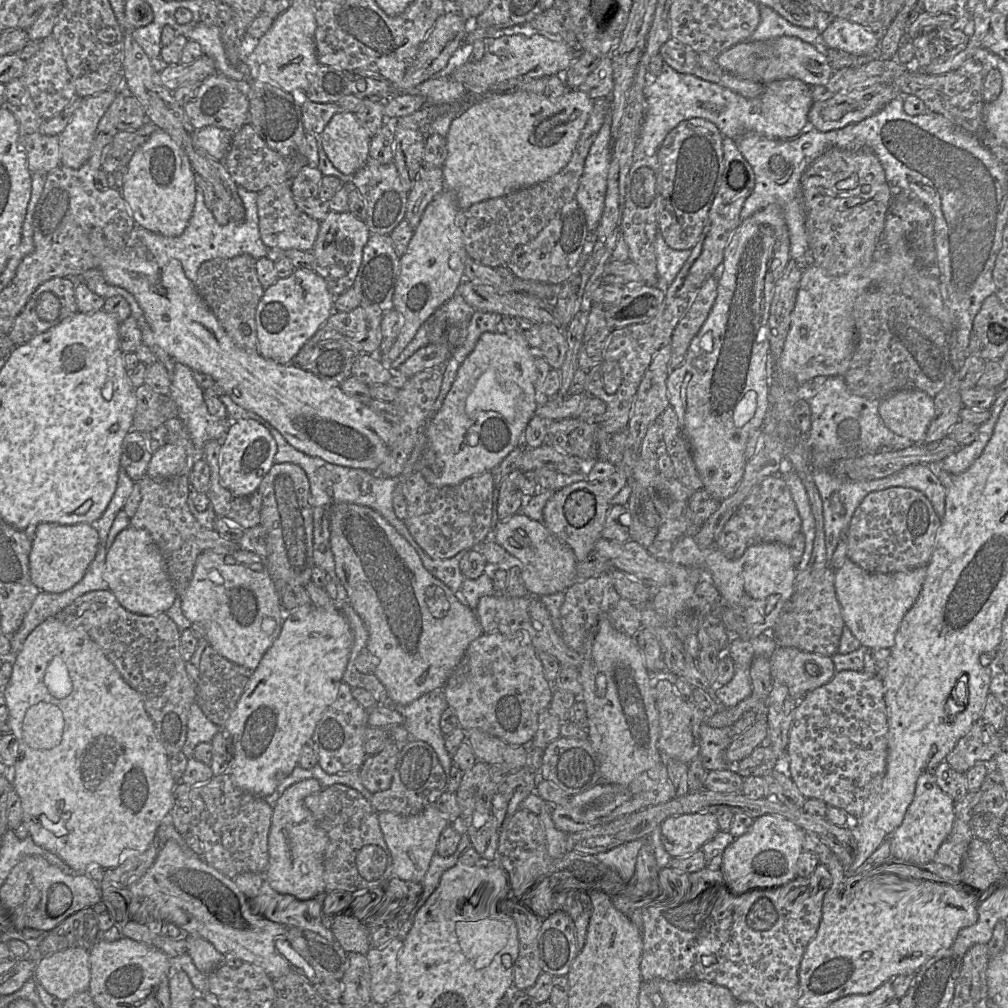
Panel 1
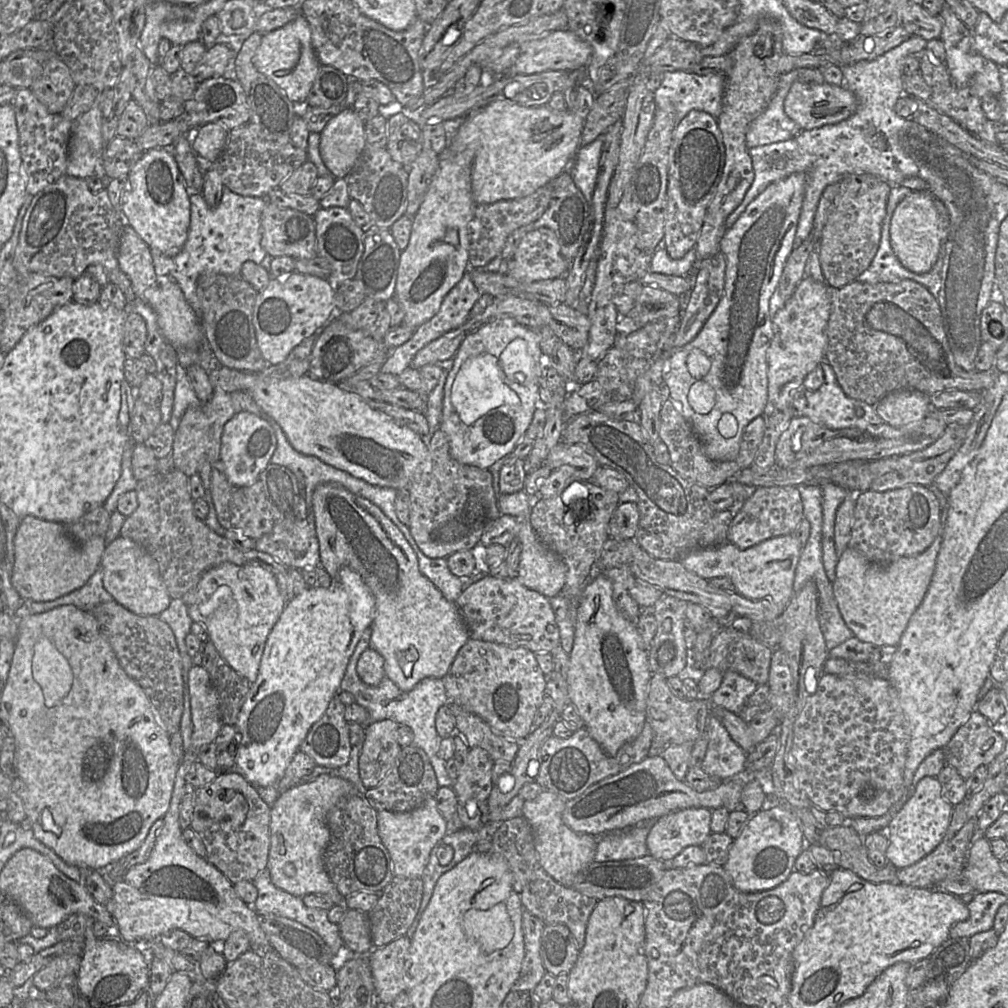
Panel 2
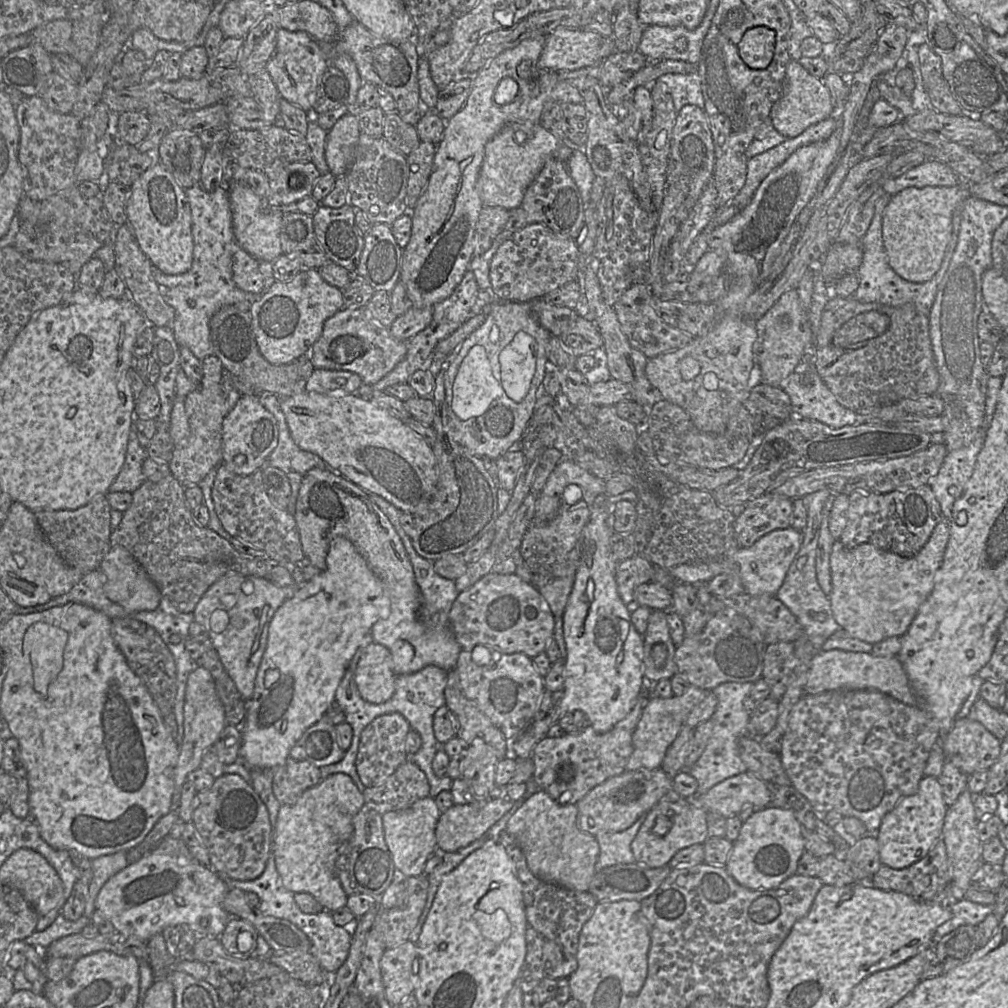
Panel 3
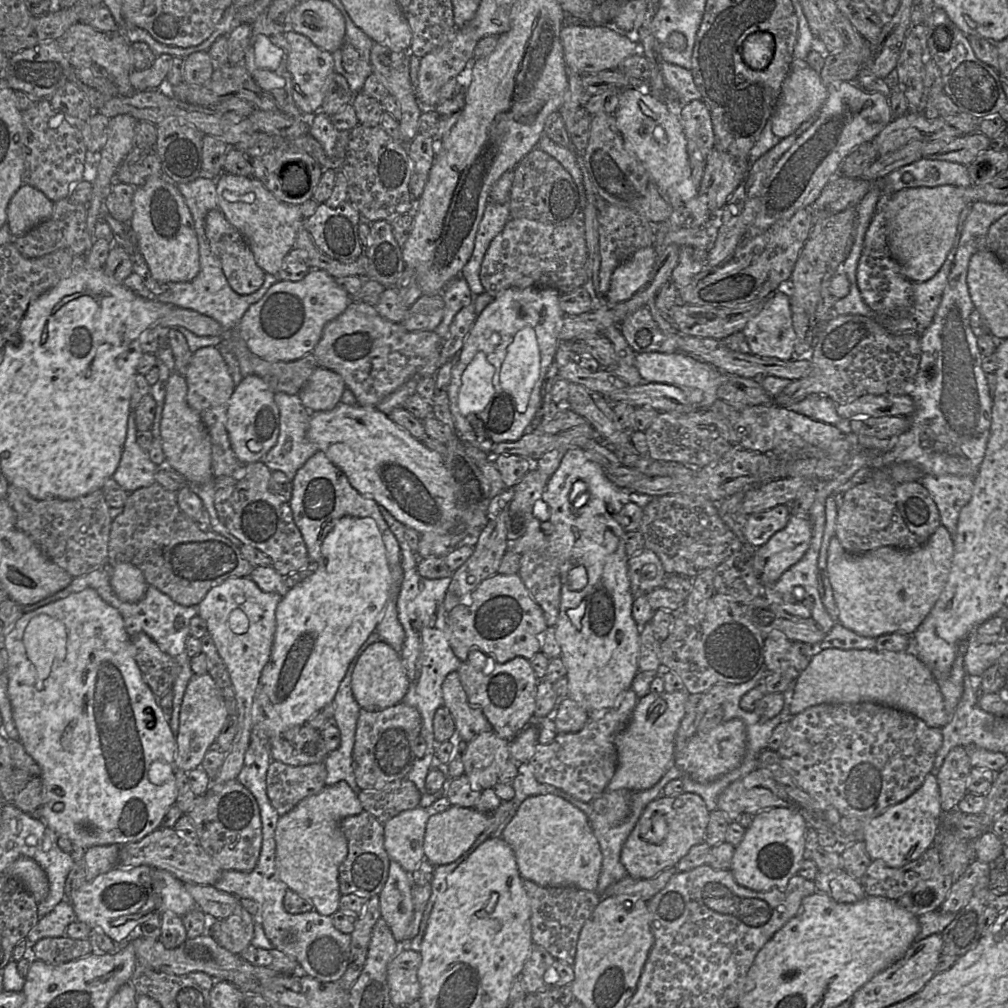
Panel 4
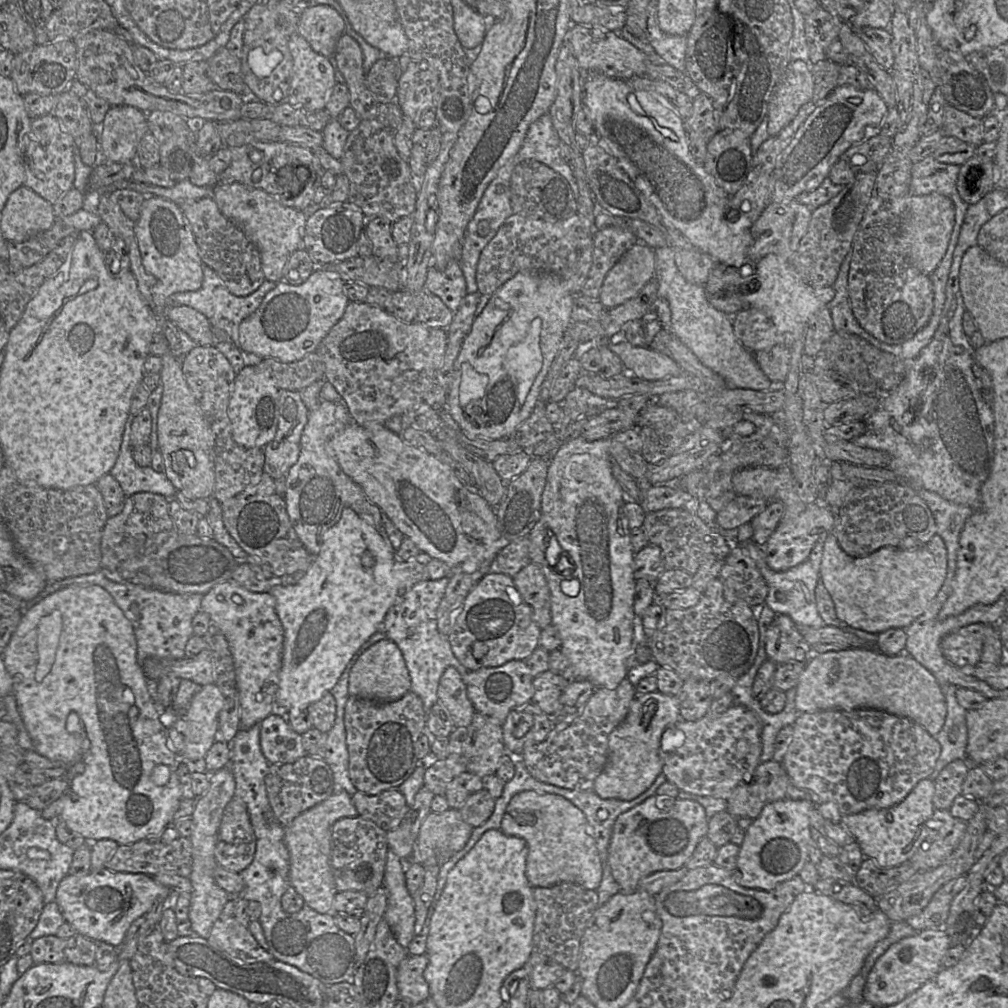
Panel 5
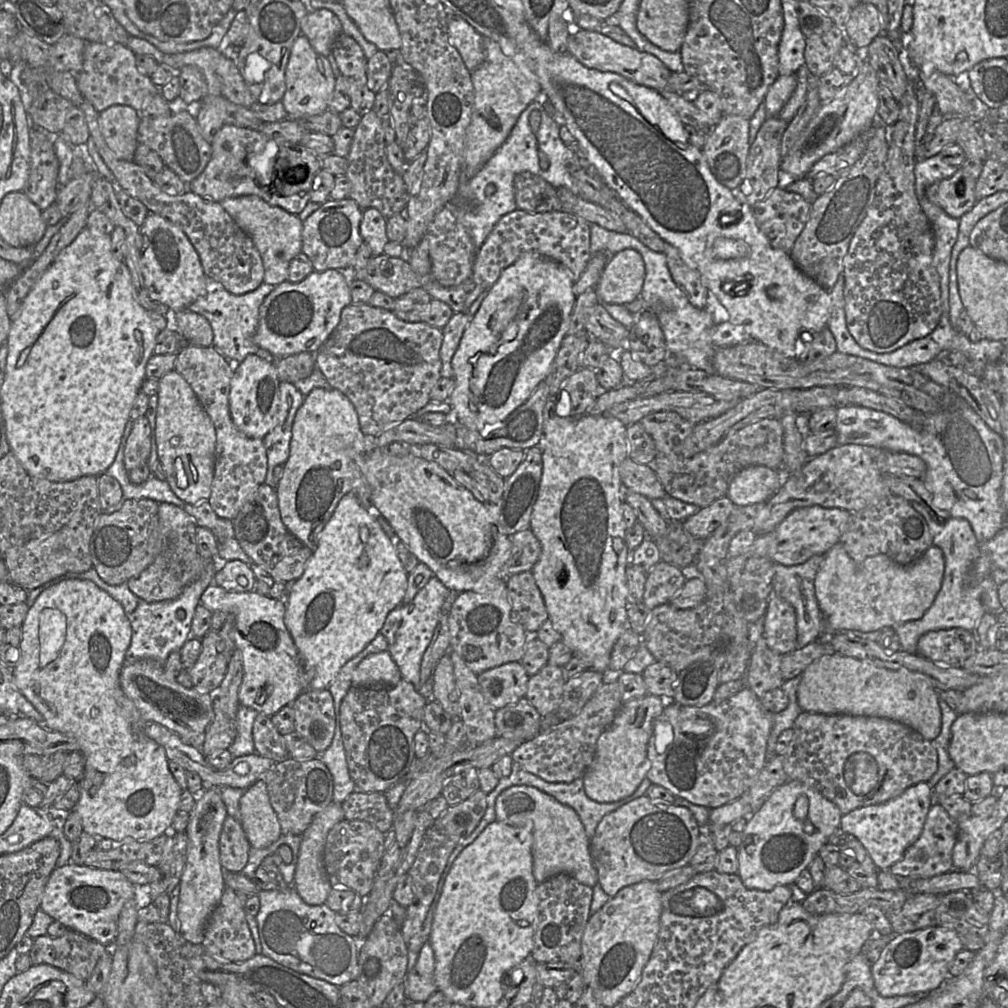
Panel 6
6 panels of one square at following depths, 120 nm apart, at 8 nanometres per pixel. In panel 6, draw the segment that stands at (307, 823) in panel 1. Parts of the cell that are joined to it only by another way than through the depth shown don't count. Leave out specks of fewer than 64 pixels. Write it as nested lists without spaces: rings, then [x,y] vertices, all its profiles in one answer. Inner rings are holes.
[[[332,801],[314,816],[310,826],[302,834],[293,886],[303,901],[309,905],[325,904],[332,888],[324,868],[324,847],[329,831],[343,819],[342,804]]]

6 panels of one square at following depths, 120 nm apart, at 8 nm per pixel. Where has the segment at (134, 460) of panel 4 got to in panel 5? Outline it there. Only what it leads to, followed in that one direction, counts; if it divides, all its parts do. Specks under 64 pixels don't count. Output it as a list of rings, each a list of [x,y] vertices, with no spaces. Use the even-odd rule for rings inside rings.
[[[129,414],[125,423],[120,452],[109,474],[120,484],[126,497],[139,492],[159,494],[172,499],[176,489],[164,473],[158,473],[149,467],[140,467],[132,456],[130,443],[131,427],[134,416]]]

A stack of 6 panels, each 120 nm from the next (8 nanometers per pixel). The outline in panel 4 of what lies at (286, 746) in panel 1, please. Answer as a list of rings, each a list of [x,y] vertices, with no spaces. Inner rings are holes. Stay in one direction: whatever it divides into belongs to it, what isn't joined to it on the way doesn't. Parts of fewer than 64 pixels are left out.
[[[352,516],[341,518],[325,537],[321,547],[321,557],[319,561],[314,564],[314,571],[312,574],[295,587],[290,588],[287,594],[282,597],[276,608],[276,631],[272,650],[270,658],[261,672],[252,705],[252,730],[250,742],[253,739],[260,739],[262,744],[270,744],[272,737],[293,726],[306,724],[313,714],[321,711],[327,704],[333,702],[338,687],[343,680],[351,661],[370,634],[376,631],[376,627],[389,599],[391,587],[392,576],[387,552],[376,522],[372,518],[357,518]]]

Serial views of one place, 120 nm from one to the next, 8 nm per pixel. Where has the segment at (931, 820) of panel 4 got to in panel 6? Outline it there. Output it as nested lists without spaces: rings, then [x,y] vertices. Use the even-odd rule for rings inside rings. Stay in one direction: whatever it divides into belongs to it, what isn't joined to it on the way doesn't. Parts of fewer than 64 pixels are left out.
[[[919,782],[884,803],[860,807],[842,815],[840,828],[858,839],[879,870],[889,870],[920,837],[933,803],[933,788],[928,782]]]

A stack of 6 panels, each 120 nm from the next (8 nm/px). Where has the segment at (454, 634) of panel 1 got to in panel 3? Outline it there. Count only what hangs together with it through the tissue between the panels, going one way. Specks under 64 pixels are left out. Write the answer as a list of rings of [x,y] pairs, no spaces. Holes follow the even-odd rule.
[[[313,468],[306,473],[306,475],[304,476],[304,478],[302,480],[301,487],[299,489],[299,494],[297,497],[297,501],[296,501],[294,518],[296,520],[297,527],[299,530],[300,540],[301,540],[304,555],[312,566],[317,567],[321,571],[324,571],[326,569],[326,556],[328,553],[330,542],[334,538],[336,538],[338,536],[342,536],[342,537],[347,538],[348,540],[350,540],[353,543],[353,545],[355,546],[357,551],[366,560],[370,569],[382,582],[384,588],[386,589],[387,595],[389,597],[389,609],[387,612],[387,616],[380,618],[373,625],[373,627],[371,629],[371,634],[372,634],[374,642],[385,646],[391,652],[392,659],[393,659],[393,671],[396,675],[412,674],[412,673],[418,672],[419,670],[423,669],[424,667],[426,667],[428,665],[438,666],[439,668],[442,668],[443,670],[445,670],[447,672],[455,669],[457,660],[458,660],[458,656],[461,651],[461,647],[458,644],[458,642],[456,641],[453,633],[450,630],[449,619],[448,619],[447,627],[427,627],[426,624],[424,624],[422,622],[422,620],[420,619],[419,611],[420,611],[420,607],[421,607],[421,597],[420,597],[418,586],[416,584],[415,574],[414,574],[410,559],[407,555],[407,552],[404,548],[404,545],[403,545],[399,535],[395,531],[391,522],[389,521],[387,516],[381,511],[381,509],[370,500],[366,491],[364,491],[363,489],[361,489],[360,487],[358,487],[357,485],[352,483],[351,481],[347,480],[345,477],[340,475],[338,472],[332,472],[332,471],[320,469],[320,468]]]

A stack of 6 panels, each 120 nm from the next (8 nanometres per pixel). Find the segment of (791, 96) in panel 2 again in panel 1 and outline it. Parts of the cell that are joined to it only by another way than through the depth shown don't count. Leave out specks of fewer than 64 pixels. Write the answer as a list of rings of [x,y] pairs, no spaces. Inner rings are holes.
[[[888,84],[839,93],[827,100],[813,102],[808,122],[819,131],[842,129],[873,116],[901,95],[898,88]]]

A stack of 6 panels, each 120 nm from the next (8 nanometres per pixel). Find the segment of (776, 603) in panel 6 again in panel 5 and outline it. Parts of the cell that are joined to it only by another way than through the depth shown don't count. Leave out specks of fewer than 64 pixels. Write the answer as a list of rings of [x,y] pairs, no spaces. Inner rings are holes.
[[[784,614],[776,615],[766,632],[766,654],[777,665],[811,659],[812,646],[807,643],[794,621]]]

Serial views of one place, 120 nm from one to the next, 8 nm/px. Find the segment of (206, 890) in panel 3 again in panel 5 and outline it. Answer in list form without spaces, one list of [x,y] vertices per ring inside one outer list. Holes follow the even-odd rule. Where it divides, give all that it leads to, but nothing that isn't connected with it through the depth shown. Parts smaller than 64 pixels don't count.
[[[101,868],[81,876],[65,876],[58,886],[55,902],[65,922],[72,925],[77,933],[117,947],[135,919],[144,915],[156,900],[165,900],[170,895],[171,889],[160,885],[147,874]]]

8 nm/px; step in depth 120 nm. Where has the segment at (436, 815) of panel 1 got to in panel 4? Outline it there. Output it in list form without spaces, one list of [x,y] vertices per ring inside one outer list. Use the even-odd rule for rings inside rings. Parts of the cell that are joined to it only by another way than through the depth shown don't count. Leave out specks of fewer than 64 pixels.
[[[418,806],[416,808],[403,811],[391,818],[384,825],[384,848],[391,860],[398,862],[408,873],[417,869],[419,864],[425,859],[424,855],[424,835],[426,824],[431,816],[431,809]]]

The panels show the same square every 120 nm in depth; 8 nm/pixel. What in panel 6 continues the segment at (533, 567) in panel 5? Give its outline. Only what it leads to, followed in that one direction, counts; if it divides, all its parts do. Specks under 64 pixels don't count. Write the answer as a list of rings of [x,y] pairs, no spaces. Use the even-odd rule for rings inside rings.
[[[532,570],[509,576],[506,584],[511,619],[520,624],[530,636],[536,635],[549,615]]]

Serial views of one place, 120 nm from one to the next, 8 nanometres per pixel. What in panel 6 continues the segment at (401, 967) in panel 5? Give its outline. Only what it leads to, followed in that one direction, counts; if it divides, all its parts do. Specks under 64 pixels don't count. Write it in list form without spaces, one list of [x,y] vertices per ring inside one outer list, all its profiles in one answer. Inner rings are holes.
[[[429,941],[418,953],[415,966],[407,972],[404,984],[405,996],[411,1002],[425,1002],[437,991],[434,981],[435,957]]]

